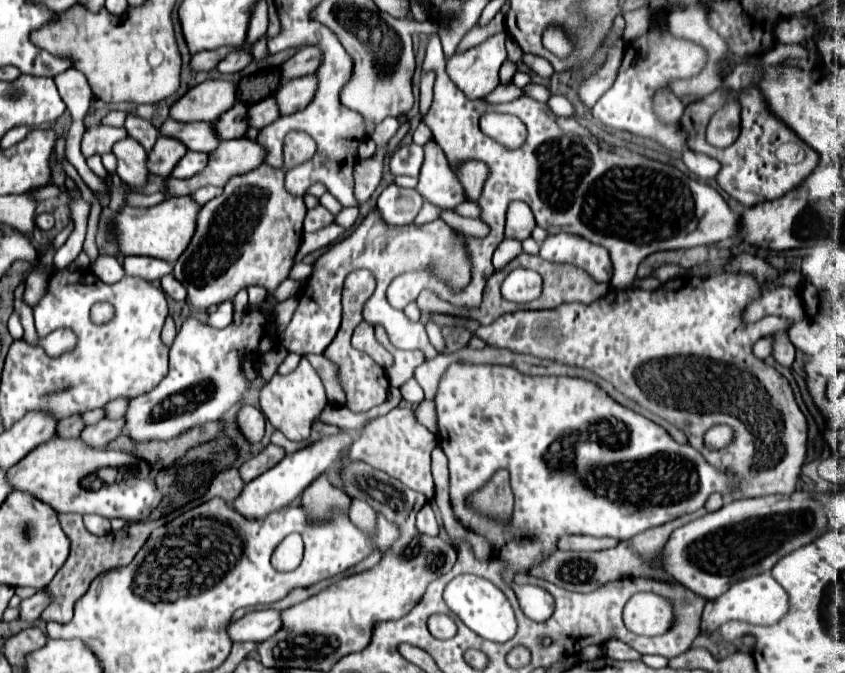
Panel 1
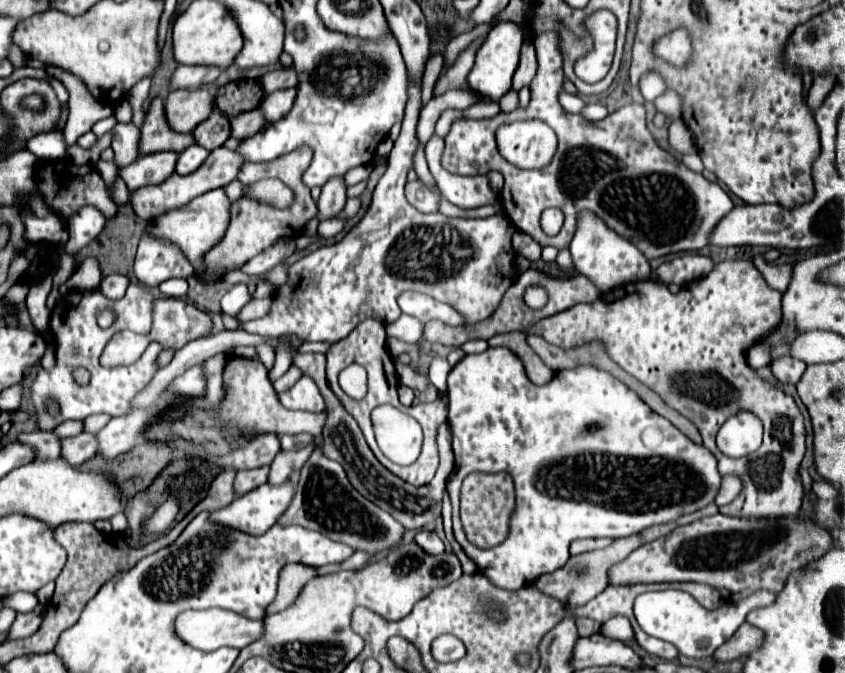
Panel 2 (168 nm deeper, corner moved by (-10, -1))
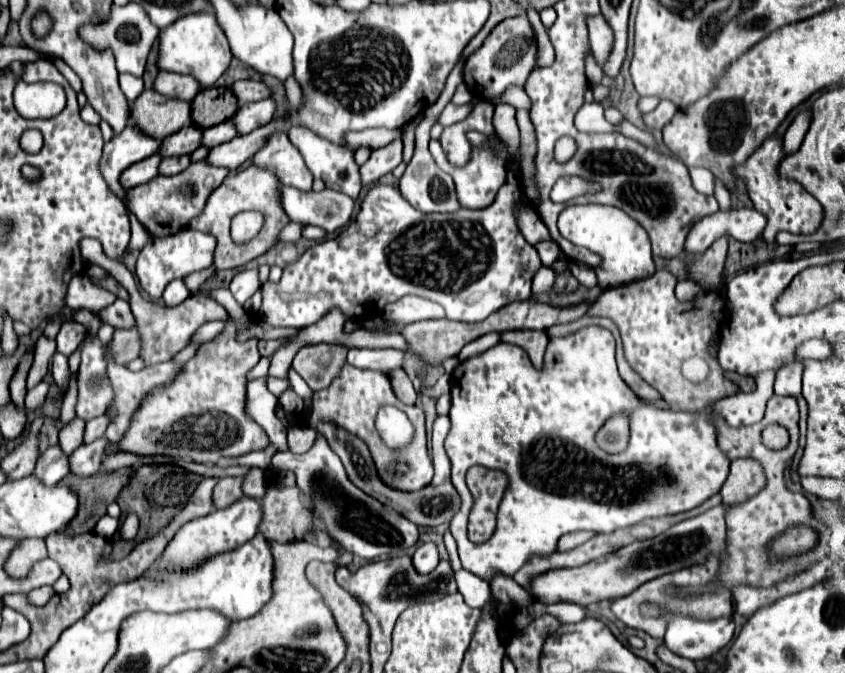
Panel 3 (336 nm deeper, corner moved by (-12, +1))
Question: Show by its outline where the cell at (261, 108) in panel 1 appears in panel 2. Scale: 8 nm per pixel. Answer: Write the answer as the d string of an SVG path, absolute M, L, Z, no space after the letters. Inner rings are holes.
M254 109L232 119L232 137L248 139L256 135L256 131L260 131L262 127L266 127L266 117L262 115L260 109Z

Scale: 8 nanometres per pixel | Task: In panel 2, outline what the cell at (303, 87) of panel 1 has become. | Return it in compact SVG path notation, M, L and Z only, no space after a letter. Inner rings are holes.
M282 89L282 91L274 91L266 95L260 103L260 109L266 115L266 121L272 123L286 117L286 113L290 113L290 107L294 105L296 93L298 93L296 89Z

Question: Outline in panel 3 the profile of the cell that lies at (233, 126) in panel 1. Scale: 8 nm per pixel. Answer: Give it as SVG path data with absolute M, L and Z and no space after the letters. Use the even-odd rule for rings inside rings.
M188 125L170 137L162 139L160 145L160 155L162 157L180 157L180 155L190 155L194 149L200 147L202 139L202 129L196 125Z

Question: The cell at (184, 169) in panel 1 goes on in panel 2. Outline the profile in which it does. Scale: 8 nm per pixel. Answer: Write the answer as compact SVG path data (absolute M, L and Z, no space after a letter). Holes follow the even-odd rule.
M198 145L188 147L188 149L182 151L180 157L178 157L176 173L178 173L178 175L190 175L190 173L194 173L194 171L206 161L206 155L210 155L210 153L208 153L204 147L198 147Z

